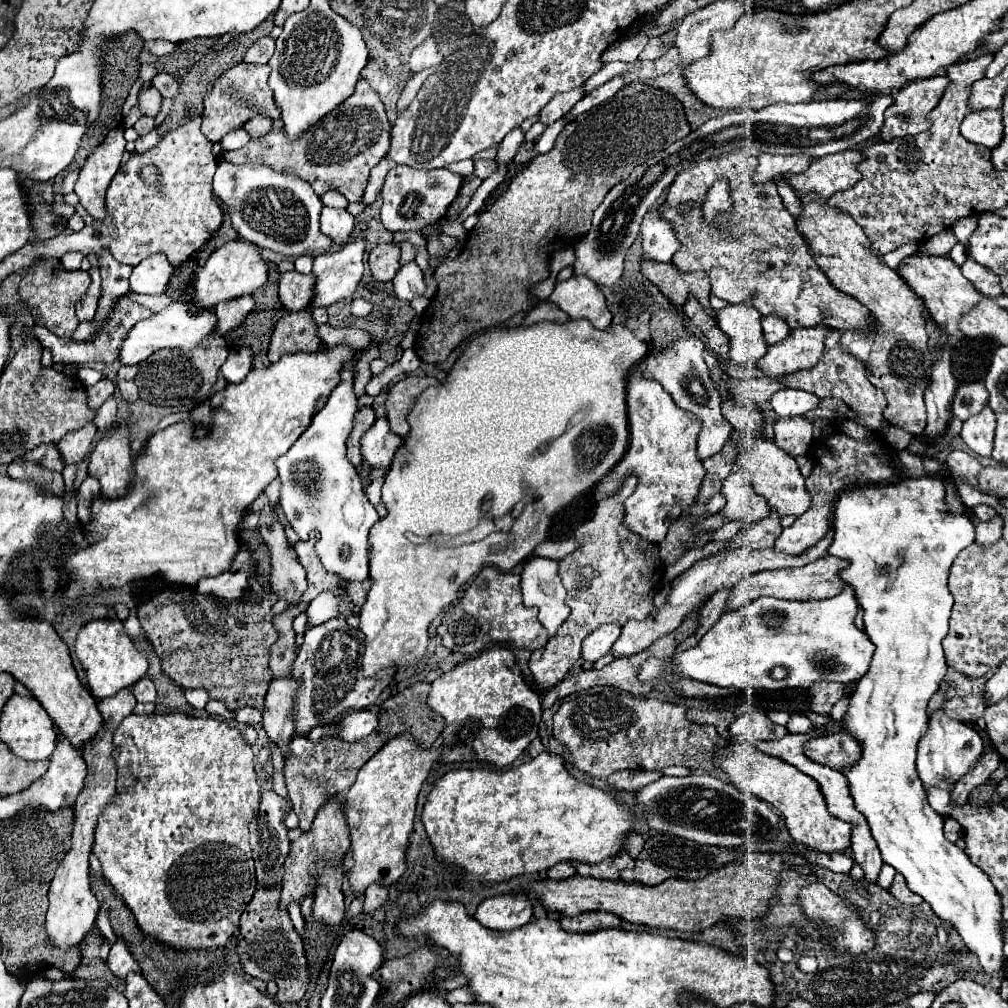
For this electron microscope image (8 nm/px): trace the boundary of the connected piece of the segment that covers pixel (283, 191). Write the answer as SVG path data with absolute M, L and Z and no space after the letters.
M221 160L213 176L213 192L227 204L235 232L259 248L285 256L303 256L327 252L333 246L333 240L319 230L321 198L313 192L309 182L293 174L277 172L271 166L229 164Z

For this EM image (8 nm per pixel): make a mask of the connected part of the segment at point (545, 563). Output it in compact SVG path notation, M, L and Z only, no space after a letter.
M541 556L529 558L521 572L521 588L523 604L539 608L537 620L549 637L555 636L569 612L569 606L565 604L567 592L559 578L559 562Z

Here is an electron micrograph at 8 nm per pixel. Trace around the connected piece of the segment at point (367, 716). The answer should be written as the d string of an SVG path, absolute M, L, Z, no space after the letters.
M355 710L355 712L349 712L347 716L343 716L339 720L339 726L341 726L341 732L337 738L355 742L359 738L365 738L367 734L371 734L377 728L377 714L371 710Z

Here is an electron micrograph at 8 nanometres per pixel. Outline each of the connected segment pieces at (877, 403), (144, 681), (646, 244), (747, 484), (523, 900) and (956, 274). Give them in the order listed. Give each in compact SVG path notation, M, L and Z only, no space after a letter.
M833 330L827 338L825 338L825 354L819 360L817 366L809 368L809 370L797 370L793 374L787 374L783 378L783 384L787 388L795 388L795 390L805 390L805 392L813 392L819 398L841 398L849 408L853 408L859 418L857 422L863 424L867 430L875 432L875 440L879 440L879 430L887 424L883 418L883 410L887 406L887 400L883 396L881 390L877 390L869 380L867 380L867 370L865 366L853 358L851 354L847 354L843 350L843 346L839 344L839 332Z
M141 678L141 682L137 682L133 686L133 694L137 698L137 702L155 702L155 686L149 678Z
M657 208L645 214L641 224L641 238L643 238L643 256L655 262L671 262L673 254L681 246L669 222L657 216Z
M741 466L723 480L721 494L727 498L727 506L721 510L721 514L729 522L743 520L745 524L755 524L769 516L769 504L763 496L755 494L751 480Z
M525 892L491 896L477 906L475 918L493 930L515 930L531 922L533 904Z
M911 256L911 258L905 258L899 266L899 274L913 292L921 294L923 304L929 310L931 318L949 336L961 334L961 330L959 330L961 316L967 314L975 306L977 298L979 300L985 298L981 292L977 294L977 290L973 290L973 284L961 274L961 268L947 256Z

